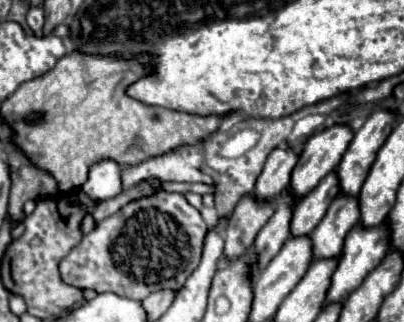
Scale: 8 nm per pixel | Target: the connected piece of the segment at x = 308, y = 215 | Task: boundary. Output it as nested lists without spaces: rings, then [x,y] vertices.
[[[331,172],[315,186],[315,190],[311,190],[295,206],[293,218],[291,218],[291,236],[293,238],[309,236],[309,232],[313,232],[313,228],[321,222],[321,218],[325,216],[329,204],[333,202],[333,198],[337,194],[339,194],[337,176],[335,176],[335,172]]]

